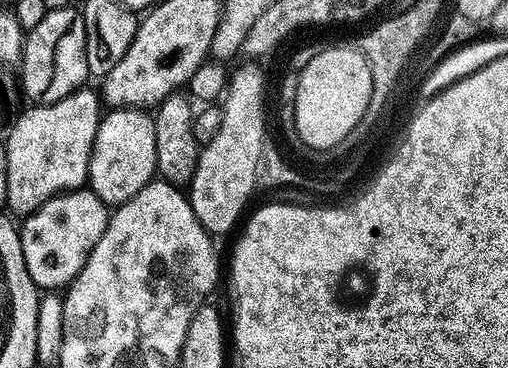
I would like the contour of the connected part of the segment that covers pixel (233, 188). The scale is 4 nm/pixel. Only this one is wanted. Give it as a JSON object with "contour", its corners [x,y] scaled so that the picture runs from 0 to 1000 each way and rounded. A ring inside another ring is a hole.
{"contour":[[[480,171],[451,201],[433,285],[437,332],[421,378],[396,402],[370,519],[378,571],[411,636],[441,633],[459,617],[500,508],[504,473],[512,465],[508,432],[524,391],[522,247],[520,198],[504,171]]]}

